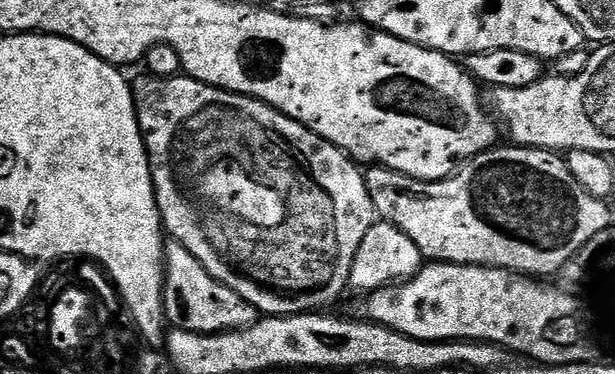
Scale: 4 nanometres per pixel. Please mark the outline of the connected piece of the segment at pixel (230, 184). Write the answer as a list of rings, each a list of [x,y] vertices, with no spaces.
[[[143,75],[131,82],[132,98],[136,104],[136,118],[144,136],[144,146],[148,152],[148,162],[152,172],[152,182],[156,192],[156,202],[160,208],[160,219],[167,236],[182,243],[206,271],[218,283],[230,287],[246,303],[256,308],[257,314],[269,317],[289,317],[295,313],[310,313],[325,310],[328,305],[343,295],[349,288],[348,276],[358,253],[358,243],[362,243],[366,231],[376,224],[376,208],[366,191],[364,174],[361,166],[353,161],[347,153],[332,145],[326,139],[310,131],[301,121],[290,119],[284,113],[271,109],[266,103],[256,101],[253,97],[244,97],[240,93],[231,93],[225,89],[215,89],[212,85],[202,83],[187,75],[174,77],[154,77]]]

